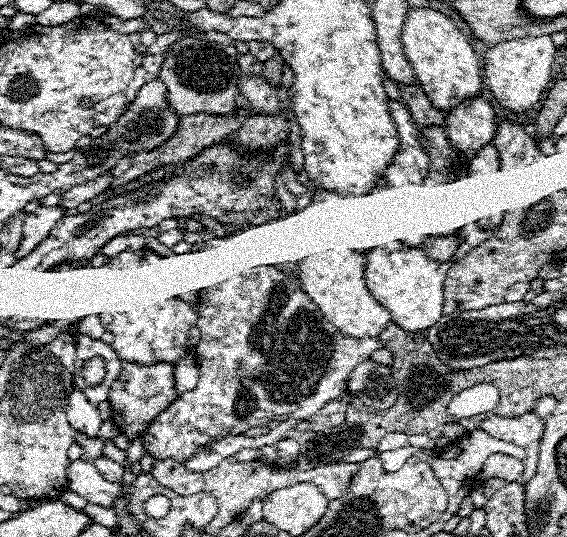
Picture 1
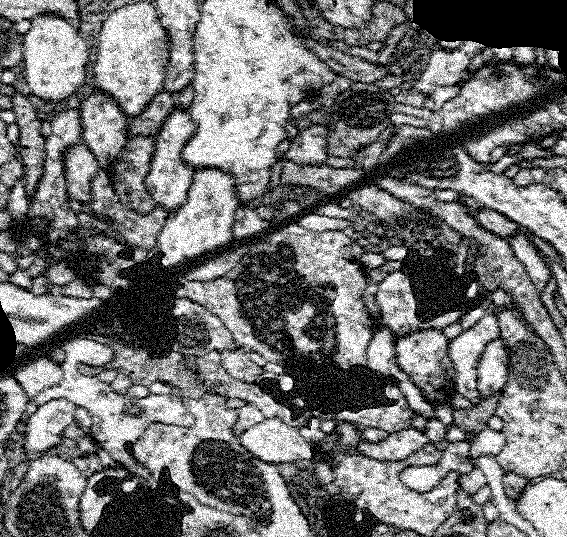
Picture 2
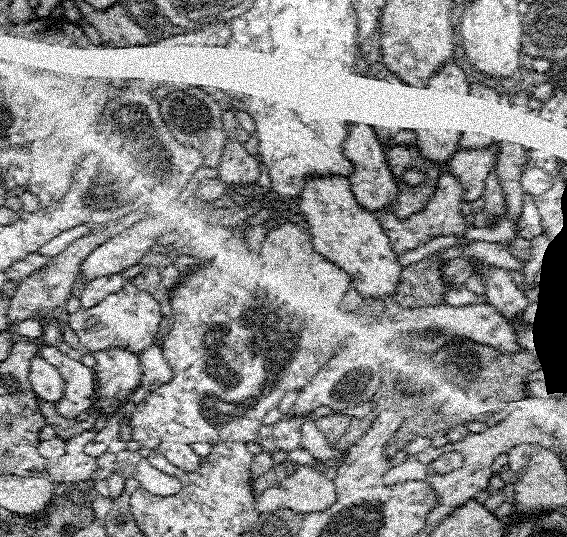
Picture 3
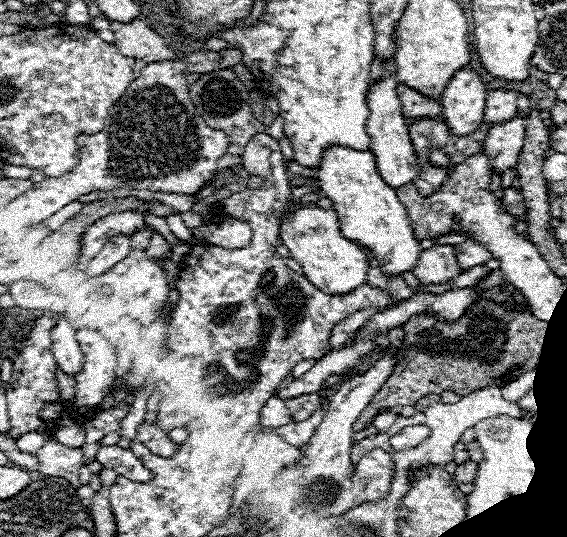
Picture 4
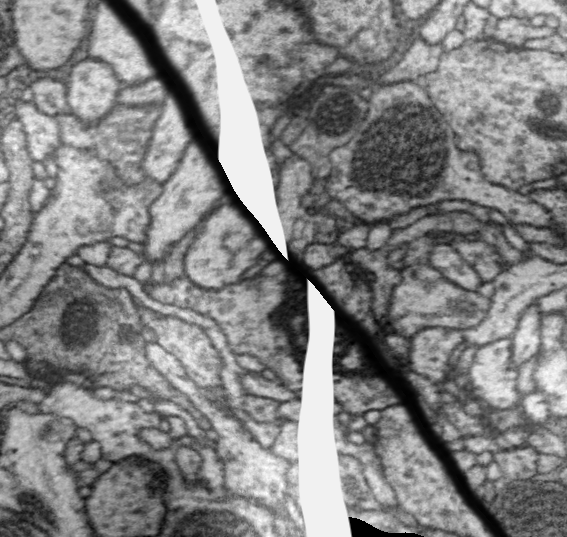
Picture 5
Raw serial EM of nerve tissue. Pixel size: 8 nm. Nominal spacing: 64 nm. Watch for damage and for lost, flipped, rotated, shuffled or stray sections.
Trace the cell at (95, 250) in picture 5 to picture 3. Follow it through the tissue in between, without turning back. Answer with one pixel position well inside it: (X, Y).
(456, 272)

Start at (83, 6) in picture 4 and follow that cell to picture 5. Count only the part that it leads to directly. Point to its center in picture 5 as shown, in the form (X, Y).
(474, 18)

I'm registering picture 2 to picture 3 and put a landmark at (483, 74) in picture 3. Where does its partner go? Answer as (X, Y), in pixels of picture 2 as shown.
(66, 91)

